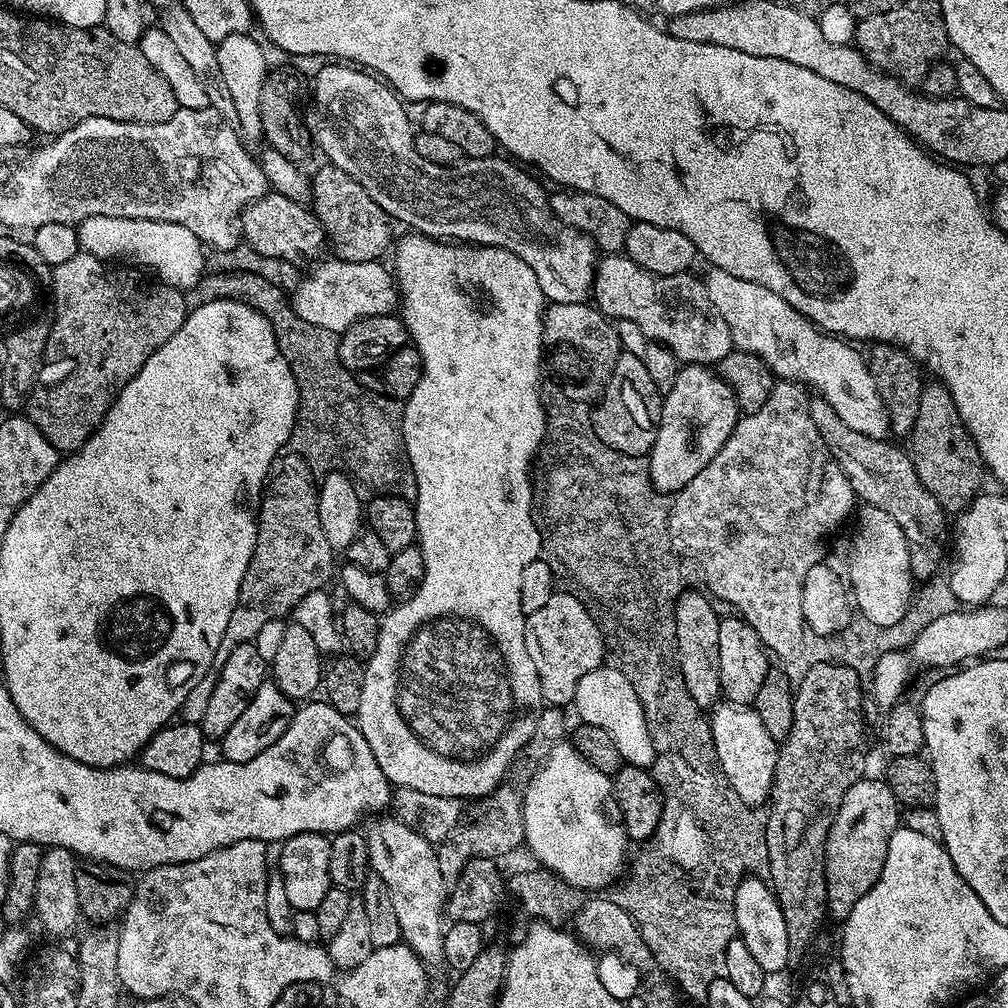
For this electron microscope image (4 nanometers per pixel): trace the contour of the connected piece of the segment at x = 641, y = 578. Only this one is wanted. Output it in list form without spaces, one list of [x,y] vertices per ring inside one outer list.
[[[548,402],[548,412],[552,412],[552,432],[548,432],[548,452],[544,452],[544,460],[540,460],[540,488],[536,488],[536,504],[540,504],[540,516],[544,516],[544,530],[540,534],[540,551],[548,548],[547,554],[542,556],[550,566],[552,575],[556,577],[561,589],[571,592],[582,606],[594,618],[600,628],[604,639],[604,646],[609,657],[614,659],[615,667],[634,686],[634,694],[638,694],[638,702],[642,702],[642,710],[646,718],[646,726],[650,730],[650,738],[654,742],[656,757],[652,763],[650,773],[656,780],[660,792],[664,797],[664,808],[661,811],[661,820],[657,830],[648,840],[639,845],[640,853],[633,855],[630,860],[630,871],[623,877],[622,883],[615,889],[615,902],[630,914],[630,918],[637,926],[646,946],[653,952],[659,967],[678,985],[679,991],[692,1000],[703,1001],[708,995],[710,982],[721,979],[726,970],[726,946],[737,935],[736,919],[734,918],[734,894],[741,880],[749,874],[760,874],[768,867],[768,851],[766,850],[766,822],[767,815],[759,807],[742,802],[738,794],[728,785],[728,779],[716,761],[712,726],[705,709],[690,698],[690,690],[686,690],[686,682],[680,673],[680,663],[676,657],[676,600],[681,592],[685,591],[684,572],[680,569],[681,557],[672,546],[672,539],[668,533],[668,508],[660,505],[661,497],[652,487],[652,479],[648,473],[648,461],[643,456],[627,456],[618,453],[604,445],[600,440],[592,440],[592,430],[588,432],[554,432],[554,402]]]

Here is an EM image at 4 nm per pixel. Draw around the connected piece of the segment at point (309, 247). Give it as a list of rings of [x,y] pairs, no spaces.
[[[271,190],[244,209],[240,215],[240,234],[243,243],[252,247],[258,254],[283,262],[312,262],[321,255],[319,252],[326,248],[324,228],[316,219],[313,209]]]

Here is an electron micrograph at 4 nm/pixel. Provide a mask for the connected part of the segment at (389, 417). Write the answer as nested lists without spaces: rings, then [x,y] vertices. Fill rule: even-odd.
[[[208,272],[194,287],[184,292],[184,301],[190,310],[215,300],[240,300],[251,308],[257,308],[274,330],[280,348],[278,352],[285,356],[298,382],[298,394],[304,392],[304,416],[308,416],[308,420],[316,420],[316,424],[320,424],[320,432],[324,432],[328,440],[336,440],[336,444],[340,444],[344,460],[348,460],[348,464],[352,464],[368,484],[380,484],[377,493],[415,497],[416,479],[404,448],[404,435],[400,433],[401,401],[390,396],[384,400],[380,400],[380,396],[368,396],[360,384],[352,384],[352,376],[348,376],[350,368],[336,364],[340,344],[332,344],[332,340],[337,333],[302,322],[289,306],[286,292],[280,288],[279,283],[267,281],[258,274]]]

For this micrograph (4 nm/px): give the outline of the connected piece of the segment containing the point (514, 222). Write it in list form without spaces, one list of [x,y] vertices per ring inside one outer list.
[[[347,62],[325,63],[324,68],[319,70],[318,76],[311,81],[310,85],[312,85],[310,131],[315,147],[317,149],[320,147],[324,151],[325,157],[323,159],[327,163],[344,170],[346,174],[350,174],[350,177],[354,178],[354,181],[360,182],[366,188],[367,193],[374,198],[374,202],[378,202],[379,206],[382,206],[382,210],[393,221],[399,222],[401,220],[408,227],[405,229],[421,236],[430,236],[445,242],[463,242],[469,246],[501,248],[502,250],[510,250],[510,254],[518,254],[518,258],[522,258],[522,262],[526,262],[526,266],[530,266],[530,270],[534,270],[534,278],[538,278],[538,286],[542,286],[542,294],[548,304],[583,304],[592,296],[592,284],[596,281],[596,265],[598,263],[598,247],[595,241],[586,233],[571,228],[555,216],[549,204],[549,193],[544,193],[543,186],[539,184],[541,181],[527,167],[521,166],[515,159],[505,158],[500,154],[493,154],[486,158],[464,158],[451,166],[428,162],[415,150],[414,126],[406,118],[405,101],[397,96],[379,76]]]

